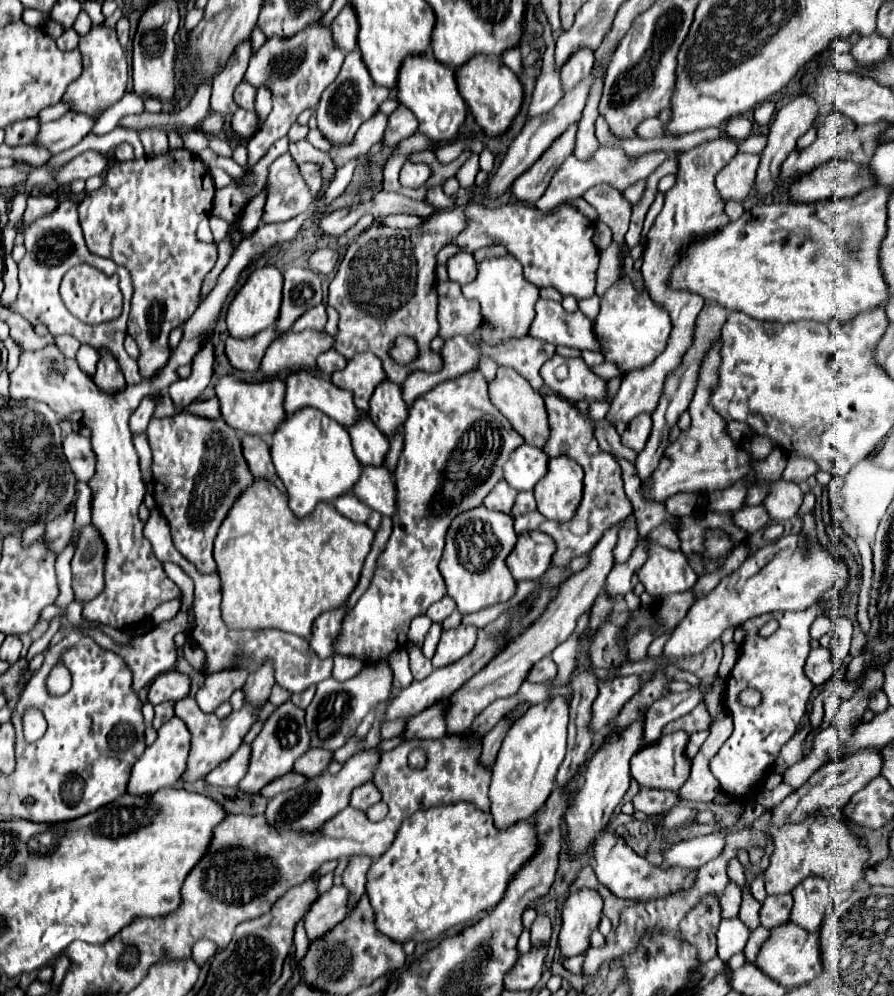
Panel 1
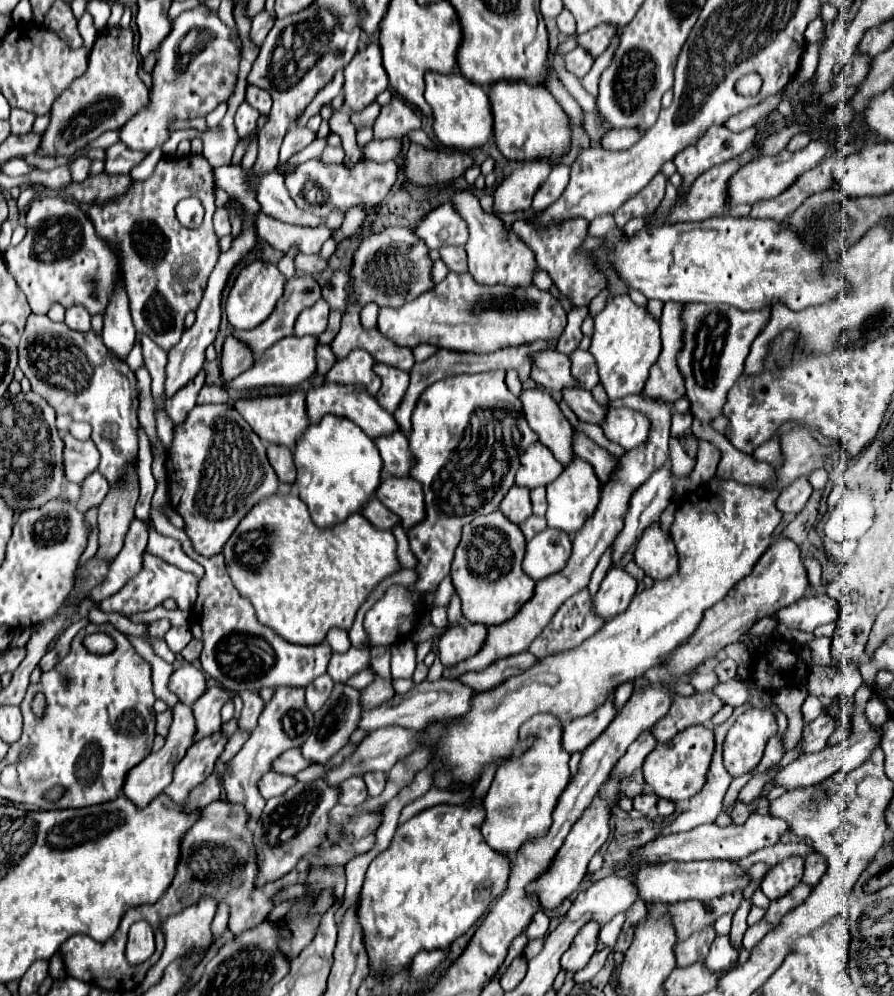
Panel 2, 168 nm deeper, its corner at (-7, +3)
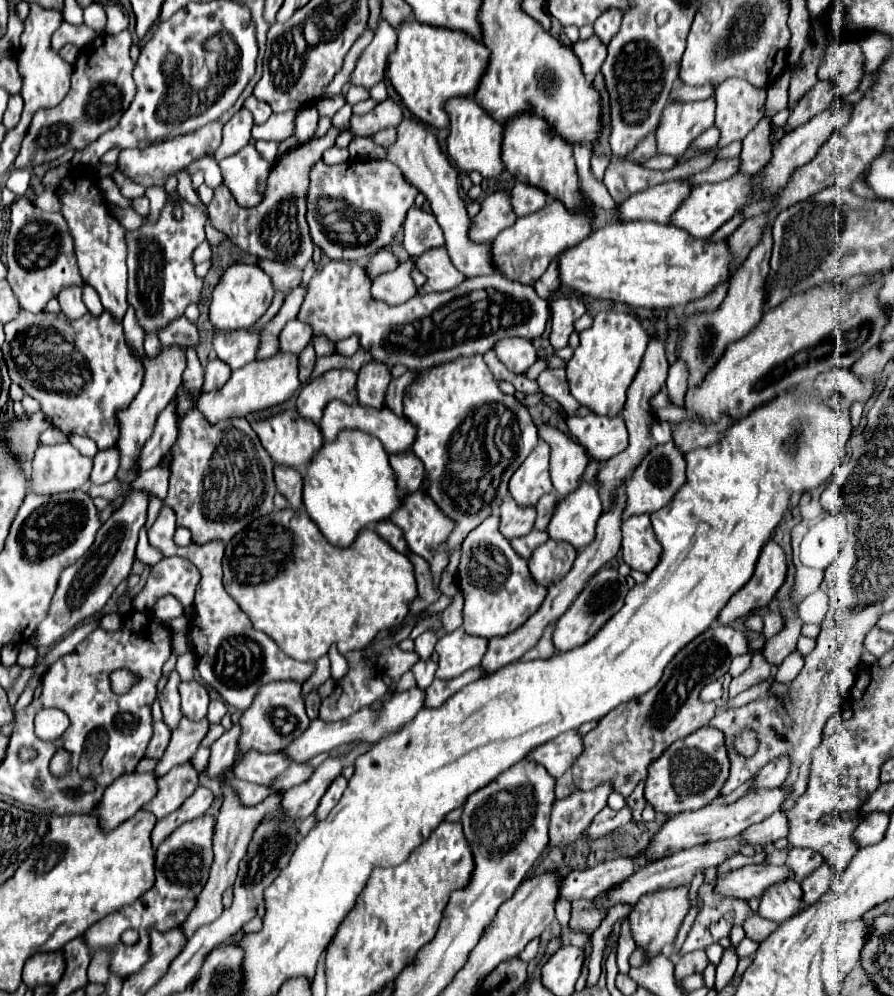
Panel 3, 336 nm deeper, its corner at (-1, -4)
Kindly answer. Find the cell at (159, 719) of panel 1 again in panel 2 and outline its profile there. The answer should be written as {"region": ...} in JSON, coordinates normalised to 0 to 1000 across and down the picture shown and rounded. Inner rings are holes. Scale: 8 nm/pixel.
{"region":[[[190,712],[183,714],[183,716],[179,716],[179,718],[174,718],[174,736],[181,738],[181,740],[186,740],[188,738],[188,732],[190,732],[190,726],[192,726]]]}

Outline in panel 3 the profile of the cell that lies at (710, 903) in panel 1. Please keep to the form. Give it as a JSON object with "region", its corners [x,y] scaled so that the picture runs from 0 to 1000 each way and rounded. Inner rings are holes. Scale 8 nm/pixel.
{"region":[[[779,954],[779,956],[770,956],[765,960],[758,962],[756,966],[756,982],[767,982],[772,978],[785,978],[787,972],[792,970],[792,962],[787,954]]]}

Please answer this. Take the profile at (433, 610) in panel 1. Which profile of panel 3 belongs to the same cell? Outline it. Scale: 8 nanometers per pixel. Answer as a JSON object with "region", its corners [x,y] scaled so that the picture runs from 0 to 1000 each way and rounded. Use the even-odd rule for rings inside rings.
{"region":[[[479,633],[479,635],[470,637],[470,639],[463,643],[468,659],[470,659],[472,663],[481,661],[481,657],[485,655],[485,649],[488,649],[488,645],[490,645],[490,637],[488,637],[485,633]]]}

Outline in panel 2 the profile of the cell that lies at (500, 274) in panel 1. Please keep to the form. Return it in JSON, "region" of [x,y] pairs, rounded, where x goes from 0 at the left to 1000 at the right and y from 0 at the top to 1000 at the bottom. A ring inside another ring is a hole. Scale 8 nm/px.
{"region":[[[508,190],[503,204],[515,214],[515,218],[519,218],[519,222],[523,226],[526,236],[523,236],[519,250],[523,256],[523,272],[528,274],[528,278],[535,284],[544,284],[544,286],[555,286],[555,284],[564,284],[564,286],[573,286],[573,288],[593,286],[595,274],[600,268],[600,260],[597,260],[597,254],[591,250],[591,246],[575,234],[575,230],[568,230],[564,226],[564,222],[559,222],[550,214],[544,214],[537,208],[535,198],[521,190],[519,192]]]}

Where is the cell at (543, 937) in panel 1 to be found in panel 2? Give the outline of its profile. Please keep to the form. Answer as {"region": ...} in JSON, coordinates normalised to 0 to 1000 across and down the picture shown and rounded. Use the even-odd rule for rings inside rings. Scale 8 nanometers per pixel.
{"region":[[[597,943],[597,945],[591,945],[591,949],[586,951],[584,961],[586,961],[588,965],[593,965],[595,961],[600,961],[600,959],[606,955],[606,949],[609,949],[609,943]]]}

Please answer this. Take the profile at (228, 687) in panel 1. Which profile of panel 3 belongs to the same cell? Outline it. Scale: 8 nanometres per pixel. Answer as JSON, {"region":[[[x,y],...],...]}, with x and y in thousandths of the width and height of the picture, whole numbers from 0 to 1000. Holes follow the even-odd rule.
{"region":[[[204,721],[201,731],[192,733],[190,747],[188,747],[183,759],[179,761],[179,765],[174,767],[174,779],[183,779],[195,769],[210,765],[219,757],[226,741],[233,737],[233,731],[235,731],[235,727],[230,721],[226,721],[224,725]]]}

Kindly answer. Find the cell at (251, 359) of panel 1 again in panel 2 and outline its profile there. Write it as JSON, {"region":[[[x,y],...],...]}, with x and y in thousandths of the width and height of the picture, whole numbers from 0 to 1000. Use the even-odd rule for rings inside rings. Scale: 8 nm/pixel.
{"region":[[[253,338],[248,346],[248,356],[246,356],[246,370],[248,370],[248,381],[257,383],[266,379],[266,374],[273,374],[282,366],[282,352],[271,344],[264,342],[262,338]]]}

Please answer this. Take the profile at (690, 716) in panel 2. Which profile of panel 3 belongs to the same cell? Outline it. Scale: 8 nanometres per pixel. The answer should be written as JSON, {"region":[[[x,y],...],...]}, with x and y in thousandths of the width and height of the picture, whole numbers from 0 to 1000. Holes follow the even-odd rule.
{"region":[[[799,624],[796,631],[792,631],[792,635],[787,635],[787,639],[781,639],[779,643],[774,643],[774,647],[770,647],[770,651],[763,651],[756,657],[756,663],[752,663],[752,667],[747,667],[747,671],[743,673],[743,679],[740,679],[738,687],[734,687],[734,691],[725,693],[720,699],[714,699],[711,703],[705,703],[702,707],[694,707],[694,711],[687,711],[680,719],[676,719],[676,723],[669,725],[669,729],[664,733],[660,733],[653,739],[653,757],[640,769],[642,789],[649,793],[660,793],[662,789],[667,789],[671,785],[682,783],[687,787],[689,795],[694,795],[696,799],[702,799],[711,791],[711,787],[723,781],[723,773],[725,773],[727,765],[732,765],[752,745],[779,735],[781,731],[792,729],[792,725],[801,717],[799,705],[785,705],[781,701],[785,689],[783,689],[783,681],[781,681],[783,677],[779,673],[781,671],[817,671],[817,665],[823,659],[841,657],[841,655],[843,653],[839,651],[839,645],[832,639],[832,635],[821,633],[817,629],[805,629]]]}

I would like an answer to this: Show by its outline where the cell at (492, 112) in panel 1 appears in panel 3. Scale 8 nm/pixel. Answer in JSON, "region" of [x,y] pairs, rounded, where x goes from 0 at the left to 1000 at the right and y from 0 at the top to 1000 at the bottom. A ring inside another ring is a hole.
{"region":[[[582,112],[582,116],[577,114],[564,124],[562,163],[579,183],[615,193],[617,199],[626,199],[635,209],[651,207],[640,147],[631,137],[622,135],[606,116],[597,116],[595,112]]]}

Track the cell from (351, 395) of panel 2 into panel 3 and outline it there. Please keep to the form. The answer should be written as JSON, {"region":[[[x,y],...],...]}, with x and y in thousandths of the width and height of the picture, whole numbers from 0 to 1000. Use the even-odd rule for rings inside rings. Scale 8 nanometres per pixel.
{"region":[[[380,402],[367,404],[367,408],[362,410],[362,416],[360,416],[360,422],[356,424],[356,430],[362,438],[362,442],[374,442],[376,434],[380,434],[385,430],[400,430],[400,432],[412,434],[414,438],[423,440],[434,456],[456,452],[465,438],[465,430],[461,430],[461,426],[454,420],[445,420],[445,418],[441,418],[441,414],[434,414],[434,410],[418,412],[418,410],[405,410],[405,408],[389,408]]]}

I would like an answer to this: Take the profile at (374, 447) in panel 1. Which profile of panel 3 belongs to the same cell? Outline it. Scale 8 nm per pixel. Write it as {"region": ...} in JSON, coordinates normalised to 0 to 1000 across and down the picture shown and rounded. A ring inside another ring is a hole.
{"region":[[[445,454],[436,458],[436,468],[443,476],[443,490],[450,498],[465,494],[474,482],[474,466],[463,458],[463,454]]]}

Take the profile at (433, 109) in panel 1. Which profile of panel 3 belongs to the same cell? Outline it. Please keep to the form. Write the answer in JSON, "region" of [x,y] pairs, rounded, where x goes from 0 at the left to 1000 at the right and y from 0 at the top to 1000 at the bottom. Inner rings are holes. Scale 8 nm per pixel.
{"region":[[[515,96],[508,100],[501,100],[497,104],[497,110],[501,114],[503,127],[501,127],[501,139],[499,139],[499,151],[503,161],[510,165],[510,169],[519,173],[535,171],[541,179],[553,179],[562,173],[564,165],[559,161],[559,145],[562,145],[562,124],[557,124],[541,108],[537,108],[528,96]]]}

